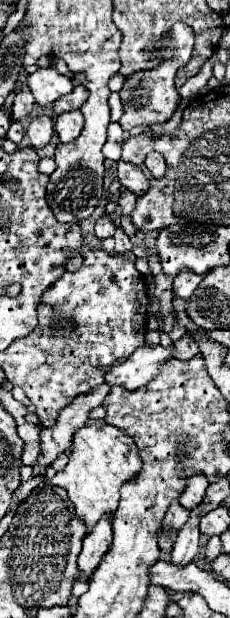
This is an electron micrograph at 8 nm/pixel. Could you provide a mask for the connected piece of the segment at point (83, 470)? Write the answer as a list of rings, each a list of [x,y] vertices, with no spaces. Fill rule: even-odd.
[[[96,421],[76,431],[70,463],[64,471],[56,473],[50,483],[68,491],[68,499],[74,503],[78,519],[86,523],[86,531],[90,533],[102,515],[114,515],[120,501],[120,487],[134,479],[138,471],[142,471],[142,459],[136,443],[128,435],[122,435],[120,429]]]

